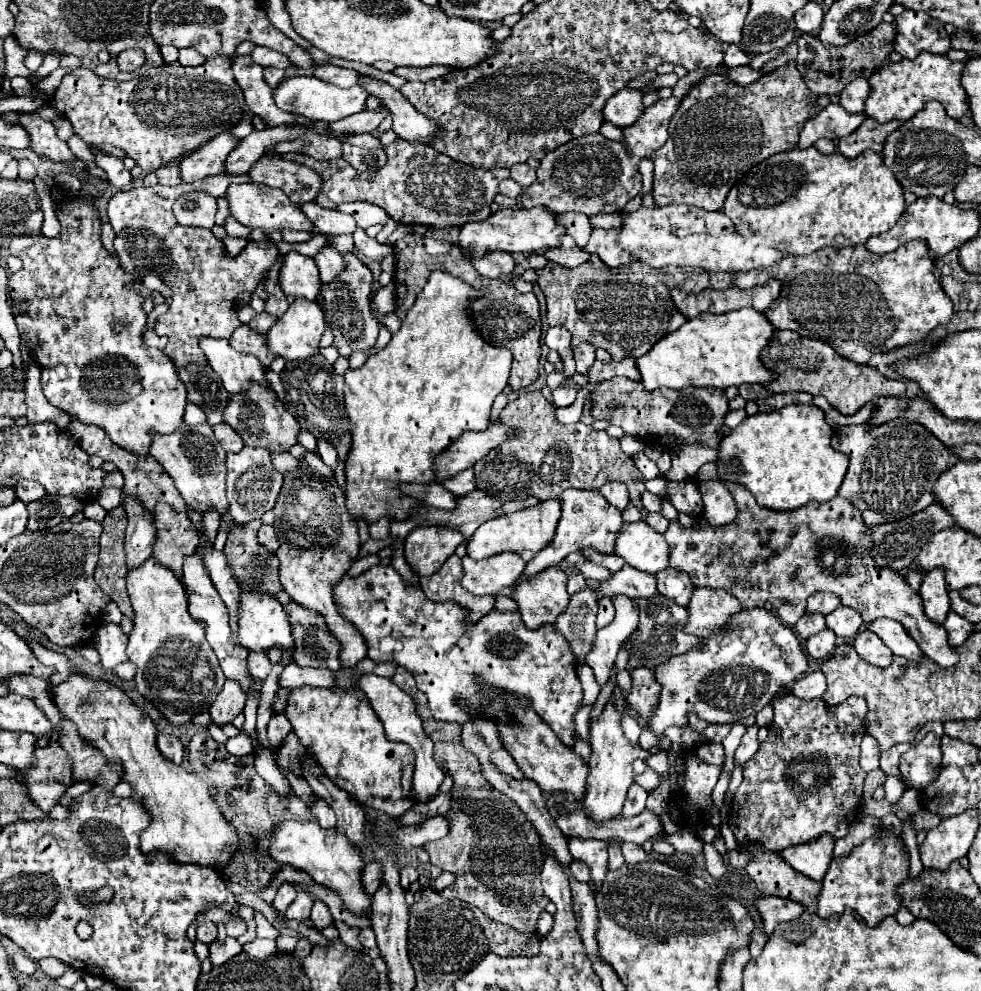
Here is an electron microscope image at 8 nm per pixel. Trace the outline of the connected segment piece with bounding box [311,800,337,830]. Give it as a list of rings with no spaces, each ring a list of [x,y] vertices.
[[[317,800],[317,804],[315,804],[311,810],[313,810],[313,814],[317,816],[317,820],[319,820],[321,828],[329,830],[329,828],[335,828],[335,826],[337,826],[337,818],[335,818],[335,814],[331,812],[331,808],[329,808],[329,804],[327,804],[327,802]]]

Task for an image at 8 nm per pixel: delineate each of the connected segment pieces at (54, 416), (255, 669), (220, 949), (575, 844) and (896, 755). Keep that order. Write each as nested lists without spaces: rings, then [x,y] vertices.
[[[31,360],[27,364],[27,384],[25,384],[27,420],[31,424],[35,424],[35,422],[53,422],[61,434],[69,436],[69,420],[71,420],[71,416],[61,412],[59,408],[53,408],[45,400],[45,396],[41,392],[39,376],[41,376],[41,366],[35,360]]]
[[[251,652],[249,654],[249,664],[247,664],[247,668],[249,668],[249,672],[253,674],[253,676],[257,676],[257,678],[267,678],[269,676],[269,672],[271,672],[271,662],[269,662],[269,656],[265,654],[265,652],[259,652],[259,654],[255,654],[255,652]]]
[[[225,938],[223,942],[215,940],[215,942],[209,946],[209,958],[211,958],[213,966],[225,964],[225,962],[231,960],[233,956],[237,956],[239,952],[241,952],[241,944],[239,944],[235,938]]]
[[[573,838],[573,840],[569,840],[569,850],[571,850],[573,858],[577,858],[589,866],[593,890],[597,892],[597,888],[605,882],[605,876],[607,876],[607,842]]]
[[[895,744],[893,748],[881,752],[881,770],[883,770],[885,774],[897,776],[897,778],[903,782],[901,774],[899,774],[899,758],[901,758],[901,754],[903,754],[905,750],[909,750],[909,748],[911,748],[911,744]]]

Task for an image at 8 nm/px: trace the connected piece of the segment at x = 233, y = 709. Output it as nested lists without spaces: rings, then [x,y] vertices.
[[[227,680],[223,690],[211,704],[209,712],[215,724],[227,724],[237,714],[243,712],[243,706],[245,706],[245,692],[241,692],[241,684],[237,684],[235,680]]]

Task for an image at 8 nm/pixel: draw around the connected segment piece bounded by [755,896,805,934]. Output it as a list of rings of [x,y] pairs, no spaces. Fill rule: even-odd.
[[[773,896],[759,898],[755,902],[755,906],[763,918],[767,934],[771,934],[777,924],[795,920],[797,916],[801,916],[805,912],[805,908],[801,908],[801,904],[797,904],[795,900],[781,900],[781,898],[773,898]]]

